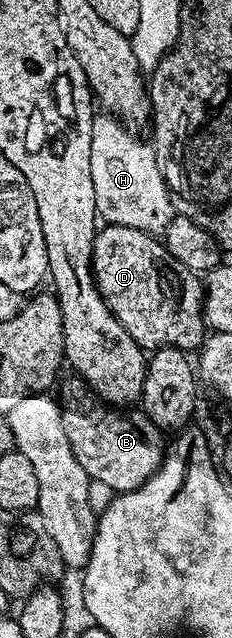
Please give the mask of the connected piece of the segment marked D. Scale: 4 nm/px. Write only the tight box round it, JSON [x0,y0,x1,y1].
[91,225,204,353]

